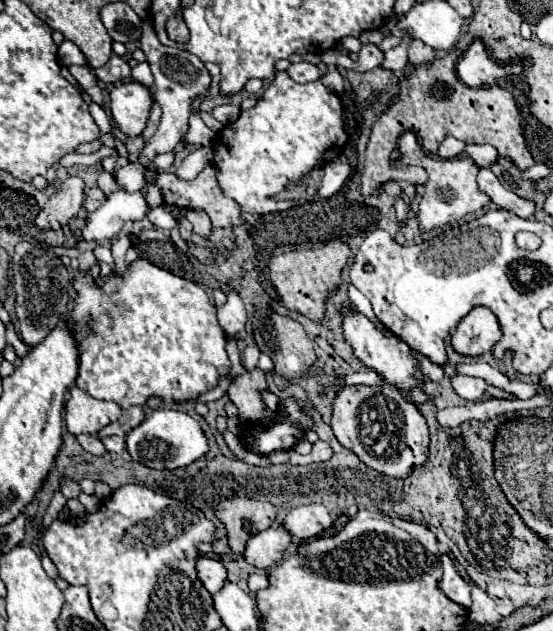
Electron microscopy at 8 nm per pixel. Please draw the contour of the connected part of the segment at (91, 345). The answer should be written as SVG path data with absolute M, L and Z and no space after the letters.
M145 258L131 262L123 274L111 272L105 276L103 286L97 286L99 276L99 264L93 264L87 272L79 270L73 276L73 308L63 314L63 322L67 322L79 352L79 374L75 386L99 400L113 400L121 408L133 404L143 406L153 396L163 402L183 404L195 402L217 384L219 374L225 374L231 368L225 352L227 336L217 322L217 308L199 284L173 276Z

